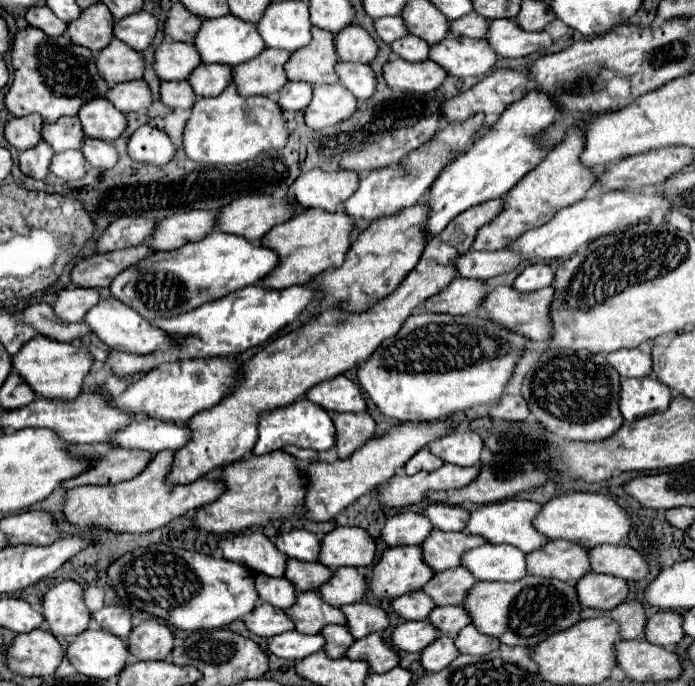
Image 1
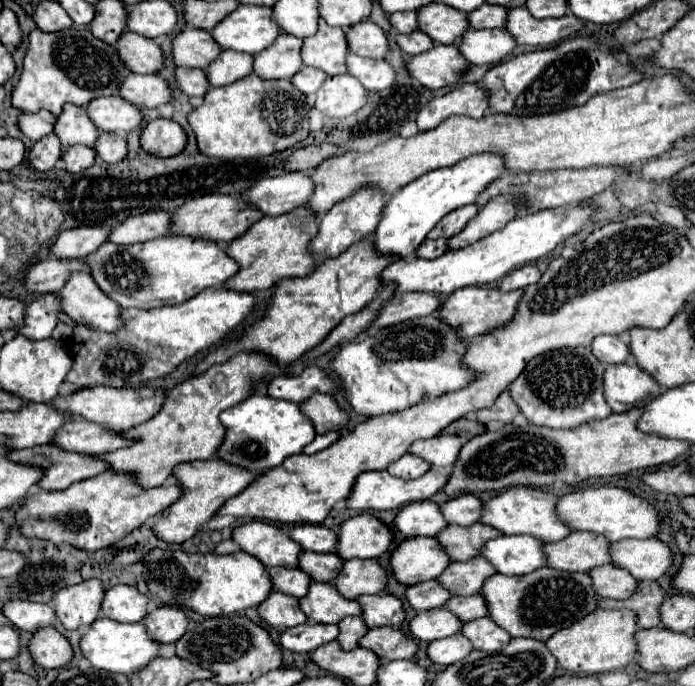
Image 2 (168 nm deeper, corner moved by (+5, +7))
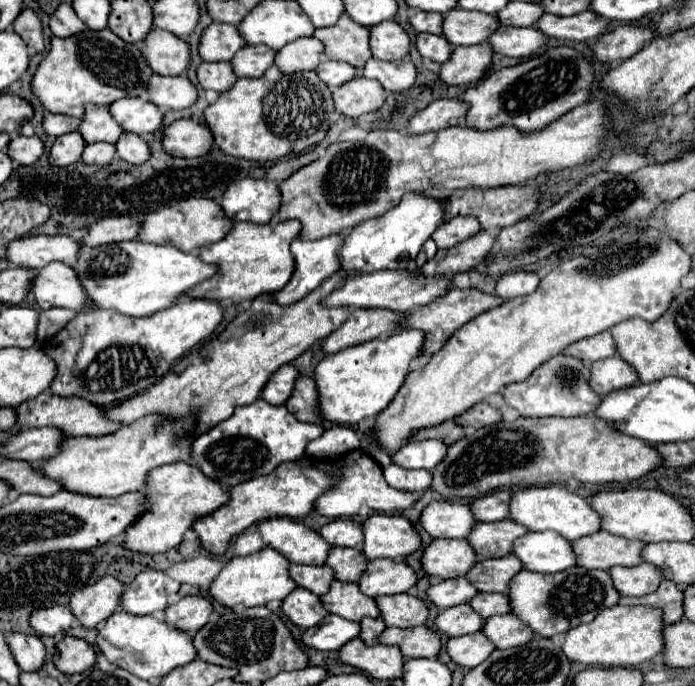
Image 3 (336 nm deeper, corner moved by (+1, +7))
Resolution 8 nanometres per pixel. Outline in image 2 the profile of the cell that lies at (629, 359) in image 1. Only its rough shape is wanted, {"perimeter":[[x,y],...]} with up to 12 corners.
{"perimeter":[[600,335],[590,345],[600,363],[626,363],[628,345],[616,335]]}

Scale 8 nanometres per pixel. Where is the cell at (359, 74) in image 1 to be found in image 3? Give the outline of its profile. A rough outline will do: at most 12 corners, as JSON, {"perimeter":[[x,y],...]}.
{"perimeter":[[368,59],[364,77],[380,81],[386,91],[414,85],[412,61]]}

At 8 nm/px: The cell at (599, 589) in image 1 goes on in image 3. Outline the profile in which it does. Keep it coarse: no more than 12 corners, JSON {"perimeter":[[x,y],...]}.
{"perimeter":[[648,563],[612,567],[616,591],[630,597],[656,591],[660,571]]}

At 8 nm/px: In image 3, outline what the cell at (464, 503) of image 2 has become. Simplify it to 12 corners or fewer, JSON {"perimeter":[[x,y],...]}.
{"perimeter":[[494,491],[470,503],[476,521],[508,517],[510,491]]}

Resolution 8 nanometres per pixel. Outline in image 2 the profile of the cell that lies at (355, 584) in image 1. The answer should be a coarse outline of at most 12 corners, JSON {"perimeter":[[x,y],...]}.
{"perimeter":[[350,559],[334,585],[346,599],[378,595],[388,575],[376,559]]}

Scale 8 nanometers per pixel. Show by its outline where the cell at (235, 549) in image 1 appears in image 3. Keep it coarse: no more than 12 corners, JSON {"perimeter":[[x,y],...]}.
{"perimeter":[[300,521],[258,525],[290,563],[324,565],[330,545]]}

